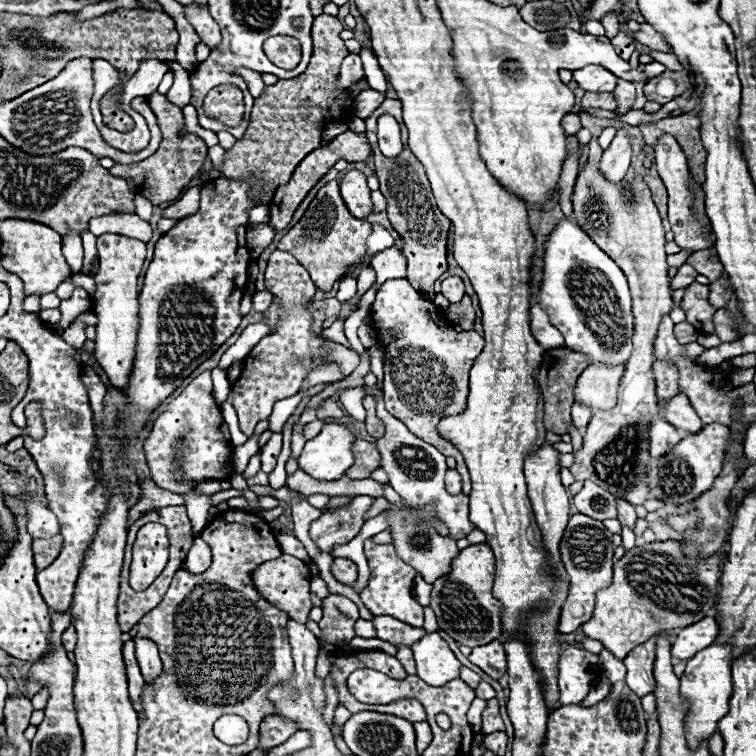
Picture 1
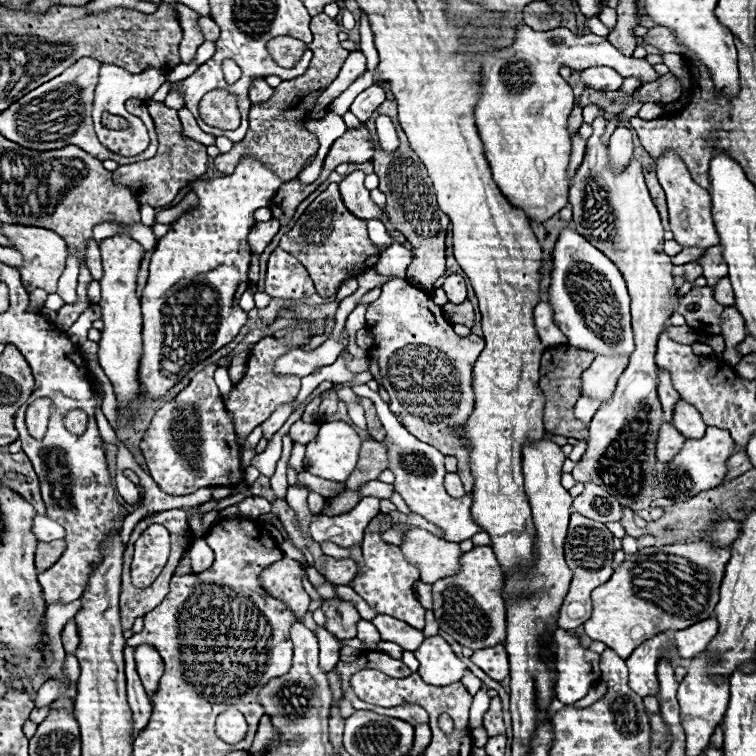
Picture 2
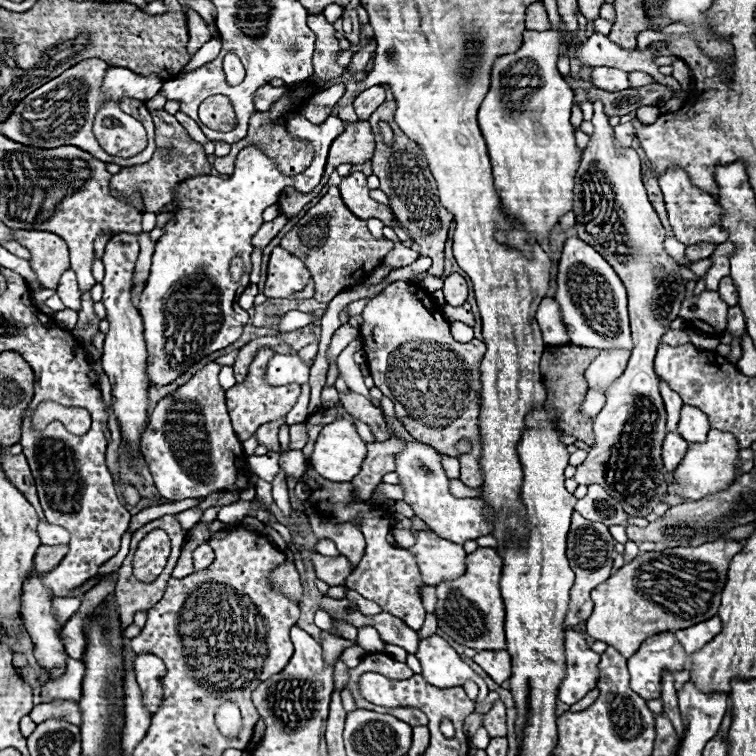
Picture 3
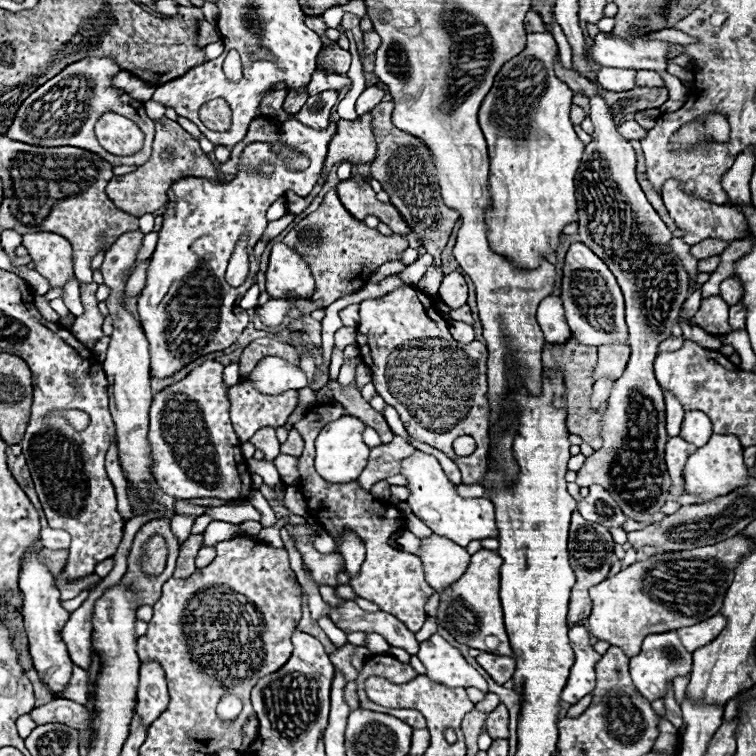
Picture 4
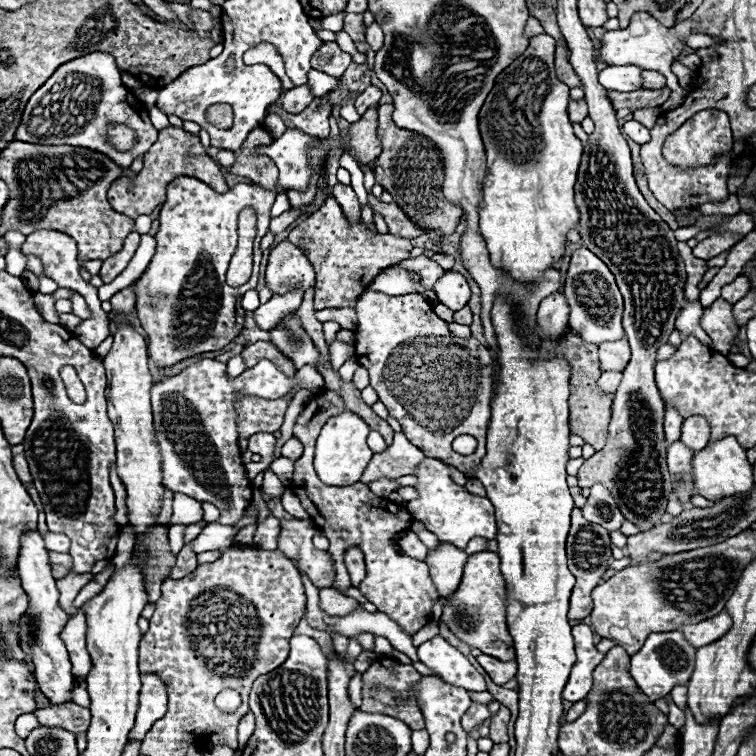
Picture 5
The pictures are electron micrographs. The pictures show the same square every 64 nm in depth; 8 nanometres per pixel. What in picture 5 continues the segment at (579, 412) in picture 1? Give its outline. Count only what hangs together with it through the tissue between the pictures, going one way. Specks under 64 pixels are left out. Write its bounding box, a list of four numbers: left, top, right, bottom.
[598,370,622,392]

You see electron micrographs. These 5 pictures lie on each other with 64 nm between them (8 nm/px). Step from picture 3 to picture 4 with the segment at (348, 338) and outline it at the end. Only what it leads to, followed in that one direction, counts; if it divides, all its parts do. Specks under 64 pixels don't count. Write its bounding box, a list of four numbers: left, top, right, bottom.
[336,328,356,350]

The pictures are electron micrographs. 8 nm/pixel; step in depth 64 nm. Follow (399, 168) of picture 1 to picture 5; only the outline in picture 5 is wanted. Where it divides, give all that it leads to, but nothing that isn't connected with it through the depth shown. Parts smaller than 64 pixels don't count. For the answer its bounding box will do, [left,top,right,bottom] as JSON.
[374,104,464,238]

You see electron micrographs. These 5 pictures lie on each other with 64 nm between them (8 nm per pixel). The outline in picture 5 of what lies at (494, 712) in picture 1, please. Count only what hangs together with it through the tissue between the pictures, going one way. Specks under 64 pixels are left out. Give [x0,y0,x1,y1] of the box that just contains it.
[490,706,510,744]

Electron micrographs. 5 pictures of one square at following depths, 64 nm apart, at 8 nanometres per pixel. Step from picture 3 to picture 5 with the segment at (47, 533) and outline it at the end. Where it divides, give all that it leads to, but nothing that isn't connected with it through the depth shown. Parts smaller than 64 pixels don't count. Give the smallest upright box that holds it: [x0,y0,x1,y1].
[44,532,70,554]

